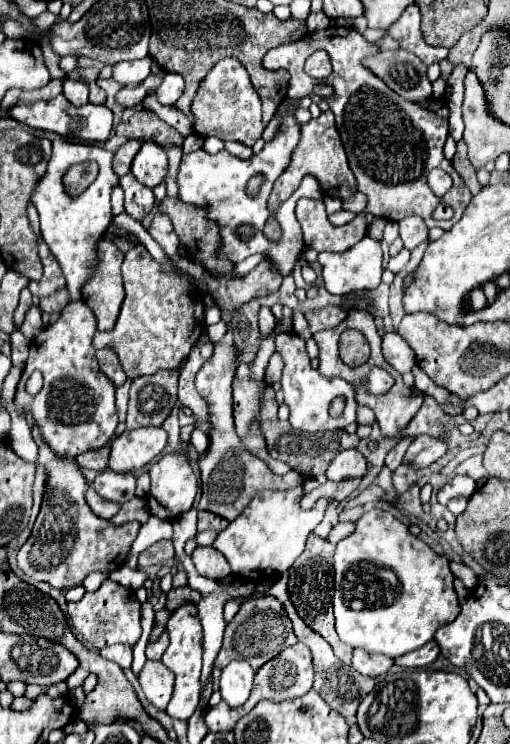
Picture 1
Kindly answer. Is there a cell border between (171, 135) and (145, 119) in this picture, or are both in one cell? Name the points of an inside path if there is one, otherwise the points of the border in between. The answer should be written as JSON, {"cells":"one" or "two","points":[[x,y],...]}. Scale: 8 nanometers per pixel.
{"cells":"one","points":[[156,124]]}

